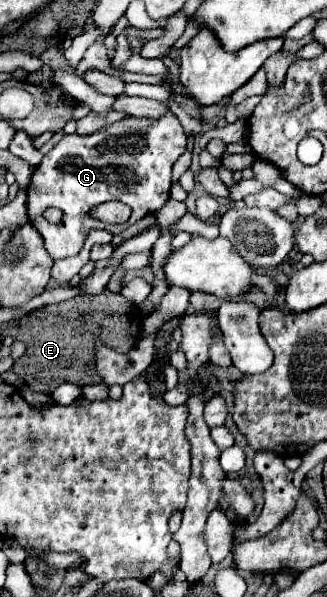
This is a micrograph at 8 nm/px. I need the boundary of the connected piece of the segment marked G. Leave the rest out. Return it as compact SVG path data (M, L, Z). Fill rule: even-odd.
M166 112L160 118L126 116L102 130L80 136L64 136L40 162L28 194L30 224L42 234L44 248L54 260L76 256L90 230L100 228L120 234L140 218L160 210L172 186L172 166L186 150L186 132L176 114ZM106 200L122 200L132 208L132 216L124 224L104 224L90 216L90 210ZM46 208L60 208L62 220L50 224L44 218Z

